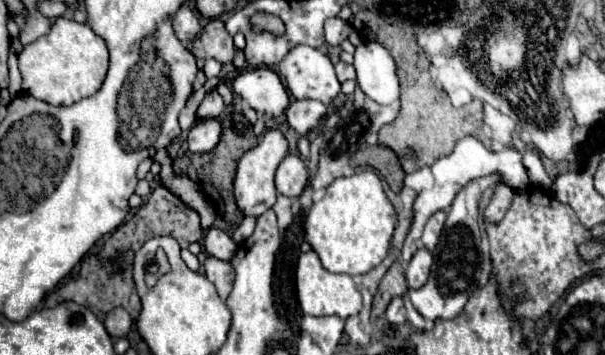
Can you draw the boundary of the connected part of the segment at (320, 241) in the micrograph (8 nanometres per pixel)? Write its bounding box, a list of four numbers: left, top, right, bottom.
[305,170,397,276]

